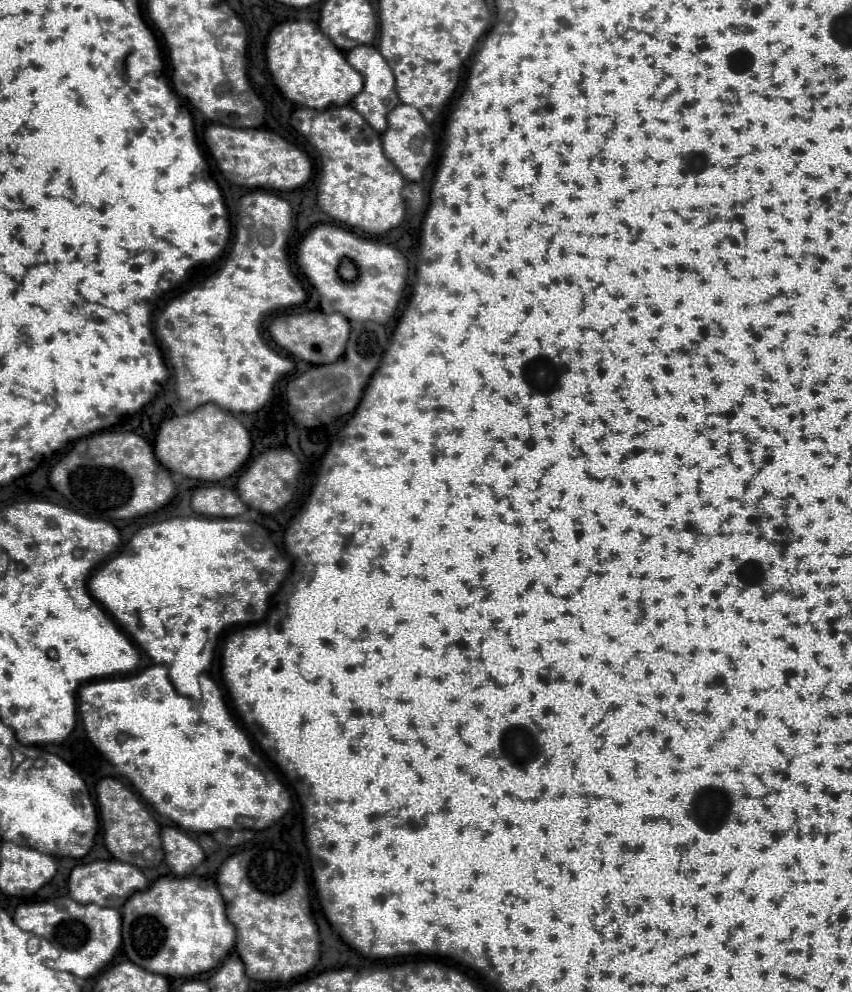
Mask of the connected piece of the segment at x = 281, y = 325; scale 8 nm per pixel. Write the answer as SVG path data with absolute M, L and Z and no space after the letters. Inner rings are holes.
M313 310L280 315L270 322L268 332L272 340L280 348L290 352L294 358L300 358L310 364L330 364L344 354L350 334L350 322L340 314L324 314L322 311Z

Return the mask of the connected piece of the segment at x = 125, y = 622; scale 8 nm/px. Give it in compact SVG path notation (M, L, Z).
M170 518L166 522L160 524L152 524L152 526L144 526L142 530L138 530L132 540L128 543L123 543L120 536L120 546L116 548L116 552L112 552L108 558L102 560L103 566L98 562L86 580L86 590L94 596L94 602L110 616L110 620L126 632L146 650L152 661L150 666L154 664L164 664L168 668L168 680L170 684L174 684L174 688L188 698L200 700L200 686L198 686L198 676L202 672L210 669L214 658L214 648L216 648L216 638L223 634L224 629L235 624L258 624L264 620L267 612L270 599L277 593L281 583L291 571L292 564L288 557L282 552L278 552L278 548L274 546L274 542L270 540L266 528L262 528L260 524L250 524L250 522L242 522L242 520L208 520L208 518Z

